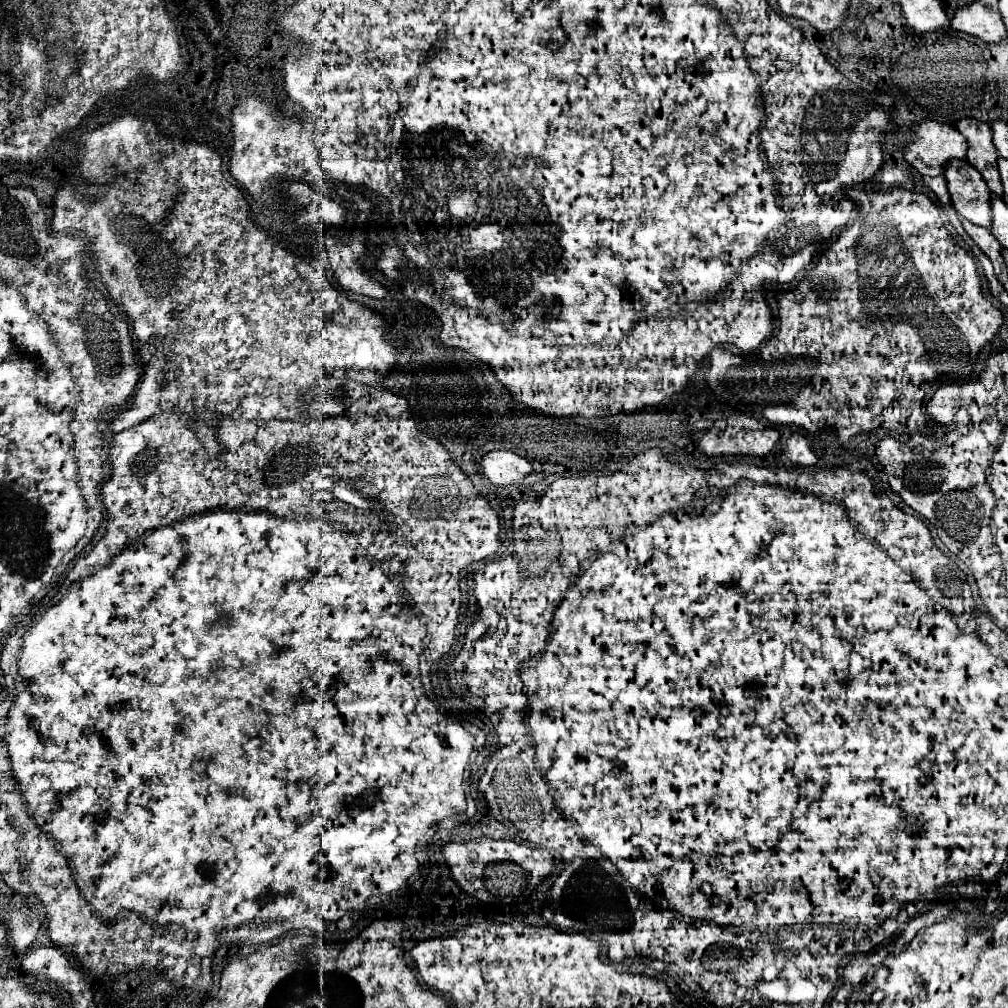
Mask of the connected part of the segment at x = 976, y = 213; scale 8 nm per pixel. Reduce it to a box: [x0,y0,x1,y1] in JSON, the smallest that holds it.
[943,158,991,228]

